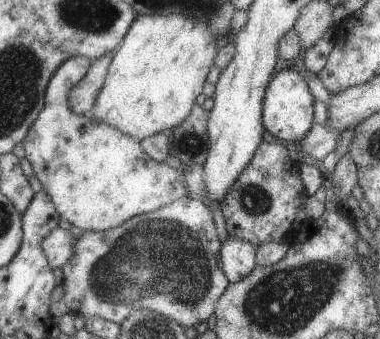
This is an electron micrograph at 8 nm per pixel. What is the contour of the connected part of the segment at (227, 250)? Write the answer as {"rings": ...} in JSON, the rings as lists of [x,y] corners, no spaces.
{"rings":[[[227,236],[221,242],[220,256],[223,271],[230,283],[243,279],[258,265],[256,247],[235,236]]]}

